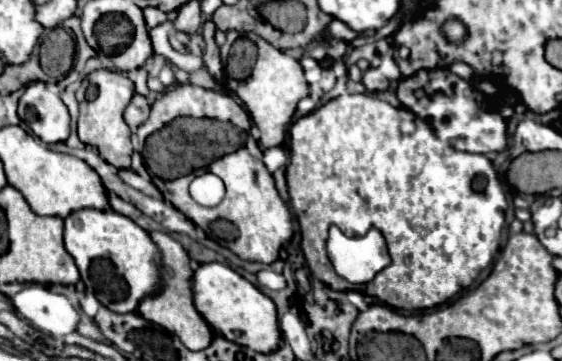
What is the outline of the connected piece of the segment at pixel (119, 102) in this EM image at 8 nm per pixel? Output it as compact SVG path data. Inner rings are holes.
M103 68L103 70L95 70L95 72L91 72L91 74L89 74L89 76L87 76L85 80L83 80L83 86L81 86L81 90L77 92L77 98L79 98L79 100L81 100L81 98L85 98L85 100L81 100L81 102L79 102L79 108L81 108L81 114L79 114L79 122L77 122L77 126L79 126L79 140L81 140L83 144L91 144L91 146L95 146L95 148L99 150L101 158L103 158L105 162L113 164L113 166L115 166L115 168L119 168L119 170L121 170L121 168L129 168L129 164L131 164L131 154L133 154L133 142L131 142L131 130L129 130L129 126L125 124L125 120L123 120L123 110L125 110L125 106L129 104L129 100L131 100L131 96L133 96L133 94L135 94L133 82L131 82L131 80L129 80L127 76L123 76L121 72L111 72L111 70L105 70L105 68ZM91 84L93 84L93 86L97 86L97 96L95 96L95 98L91 98L91 100L87 100L87 98L85 98L85 90L87 90L87 88L89 88Z

